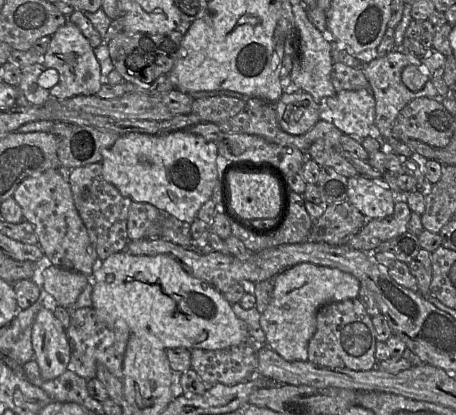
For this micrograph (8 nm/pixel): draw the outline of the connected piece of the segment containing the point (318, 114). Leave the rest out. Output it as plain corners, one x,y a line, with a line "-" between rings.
304,91
282,94
274,108
279,127
294,136
306,134
319,120
327,117
321,105

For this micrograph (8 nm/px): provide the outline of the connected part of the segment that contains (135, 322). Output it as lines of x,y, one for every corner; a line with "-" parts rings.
127,251
117,252
109,256
106,260
101,261
93,271
96,284
92,292
92,307
97,311
99,316
106,321
114,321
123,323
131,334
143,335
146,338
152,338
163,349
168,348
186,348
188,350
202,349
202,350
220,350
238,346
249,340
249,330
244,321
239,319
224,295
209,283
196,278
187,273
182,266
173,258
167,255
132,255

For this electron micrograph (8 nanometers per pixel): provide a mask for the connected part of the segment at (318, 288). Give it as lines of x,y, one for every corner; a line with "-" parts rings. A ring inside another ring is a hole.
312,263
292,266
273,279
270,303
260,316
266,344
287,361
308,361
308,344
316,330
319,309
327,303
358,298
360,282
353,275
337,268

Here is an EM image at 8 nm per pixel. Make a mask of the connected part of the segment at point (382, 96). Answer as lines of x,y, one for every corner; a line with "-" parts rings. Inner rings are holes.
393,50
385,56
371,60
362,67
376,101
375,133
381,140
386,140
392,136
394,122
408,103
419,98
439,98
435,86
429,79
423,89
418,92
412,92
405,86
401,80
401,74
403,69
409,65
423,67
422,59
402,53
400,50

